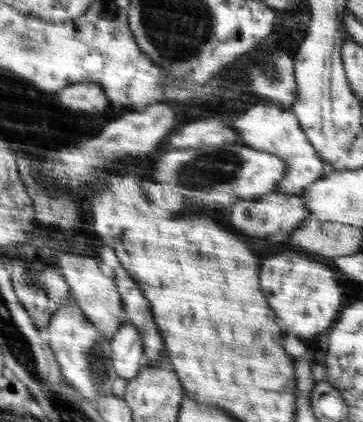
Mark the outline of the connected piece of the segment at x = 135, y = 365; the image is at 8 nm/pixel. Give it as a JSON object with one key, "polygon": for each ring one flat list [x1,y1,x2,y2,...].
{"polygon":[[124,319,122,326,116,330,111,339,112,367,117,376,134,378,138,370,142,369,142,355,144,355,144,344,142,336,136,326,130,320]]}

